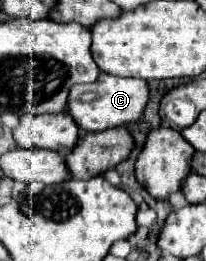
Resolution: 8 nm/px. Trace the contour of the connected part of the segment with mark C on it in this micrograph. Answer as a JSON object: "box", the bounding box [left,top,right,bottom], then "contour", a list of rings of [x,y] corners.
{"box":[67,73,149,131],"contour":[[[101,73],[95,83],[71,87],[67,99],[67,113],[73,117],[73,121],[81,131],[103,131],[137,121],[143,115],[147,101],[149,101],[149,87],[143,79]]]}

